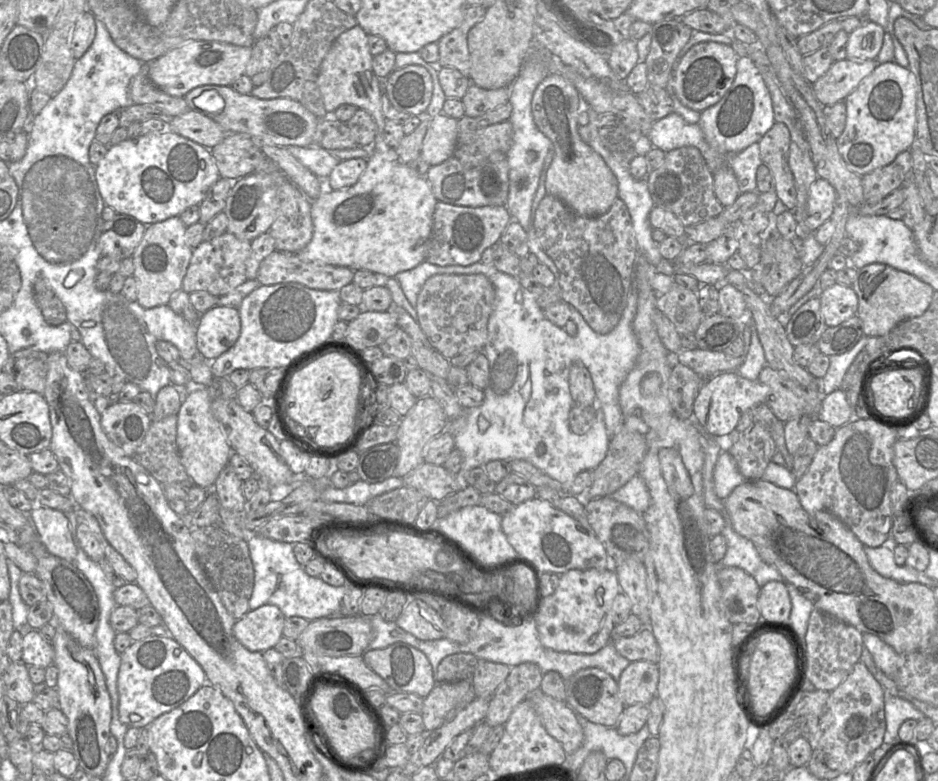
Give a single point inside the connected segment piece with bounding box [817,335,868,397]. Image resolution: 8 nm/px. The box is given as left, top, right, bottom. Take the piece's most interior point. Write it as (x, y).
(839, 364)

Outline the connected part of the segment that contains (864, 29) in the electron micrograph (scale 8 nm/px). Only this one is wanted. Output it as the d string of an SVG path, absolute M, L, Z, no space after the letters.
M865 19L861 26L849 33L847 58L855 61L876 59L883 45L884 34L882 26Z

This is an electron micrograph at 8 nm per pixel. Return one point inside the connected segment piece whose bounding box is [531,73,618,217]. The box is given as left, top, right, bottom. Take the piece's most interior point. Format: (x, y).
(578, 176)

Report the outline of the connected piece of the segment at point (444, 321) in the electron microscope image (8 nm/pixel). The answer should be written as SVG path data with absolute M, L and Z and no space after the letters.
M437 274L430 277L419 292L415 307L418 324L432 346L447 359L464 351L481 352L487 342L487 325L494 308L494 300L494 287L483 274Z

